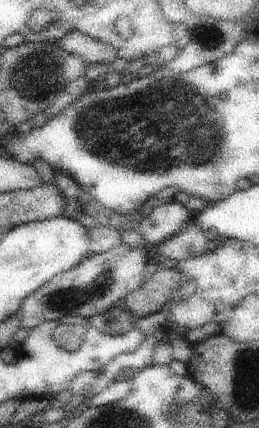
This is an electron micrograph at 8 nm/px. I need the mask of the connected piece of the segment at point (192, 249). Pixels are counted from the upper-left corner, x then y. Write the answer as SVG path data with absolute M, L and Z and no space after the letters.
M189 222L183 226L181 233L160 243L154 249L154 251L159 251L159 255L150 255L149 262L155 265L159 262L159 256L169 257L173 261L183 261L200 256L208 250L207 241L205 232L199 229L199 225Z

